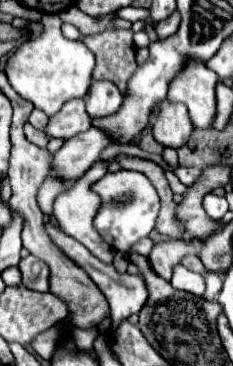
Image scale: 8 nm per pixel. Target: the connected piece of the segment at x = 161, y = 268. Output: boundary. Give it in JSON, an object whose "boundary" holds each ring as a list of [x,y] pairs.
{"boundary":[[[170,239],[164,243],[156,243],[152,253],[148,255],[150,265],[154,267],[154,271],[164,277],[166,281],[170,281],[172,277],[172,269],[180,263],[180,259],[184,255],[198,255],[200,249],[190,243],[188,239]]]}

